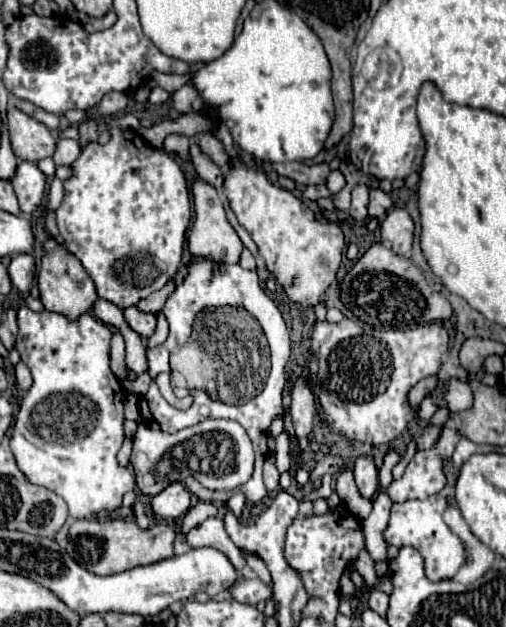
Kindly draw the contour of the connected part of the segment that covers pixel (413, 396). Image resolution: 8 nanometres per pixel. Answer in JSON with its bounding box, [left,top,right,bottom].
[408,377,436,407]

